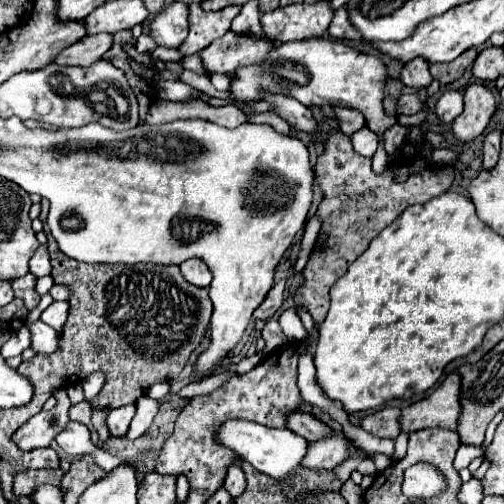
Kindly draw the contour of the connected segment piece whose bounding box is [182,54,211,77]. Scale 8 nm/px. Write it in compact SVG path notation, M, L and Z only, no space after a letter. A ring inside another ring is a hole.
M198 54L185 56L182 58L182 61L183 67L185 67L185 69L188 69L189 71L194 71L199 75L207 75L207 77L211 75L211 73L207 73L207 69L203 69L203 63Z

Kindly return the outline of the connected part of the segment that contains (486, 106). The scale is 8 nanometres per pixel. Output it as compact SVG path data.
M483 83L465 87L465 109L453 121L453 135L461 141L473 141L481 135L495 113L495 95Z

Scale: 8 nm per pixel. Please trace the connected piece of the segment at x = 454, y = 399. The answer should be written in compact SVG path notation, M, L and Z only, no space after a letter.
M449 373L445 381L425 399L411 403L401 411L403 431L419 431L427 427L441 427L457 431L461 413L461 377L459 373Z

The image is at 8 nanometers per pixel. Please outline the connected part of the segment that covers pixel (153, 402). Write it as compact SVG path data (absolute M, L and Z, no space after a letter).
M143 395L139 401L137 401L137 413L129 425L129 431L127 431L127 439L137 439L141 437L153 423L155 415L159 413L159 407L161 403L157 399L151 399L149 395Z

